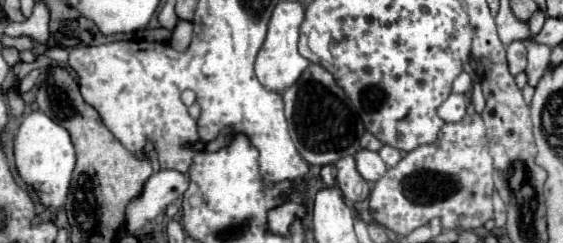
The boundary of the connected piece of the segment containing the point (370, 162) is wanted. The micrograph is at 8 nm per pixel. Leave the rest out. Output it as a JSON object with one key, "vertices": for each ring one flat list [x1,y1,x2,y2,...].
{"vertices":[[359,149,357,155,355,155,355,161,357,161,357,171,369,183,375,183,377,179,381,179,385,175,385,171,387,171,387,167,381,161,379,153,369,151,369,149]]}

